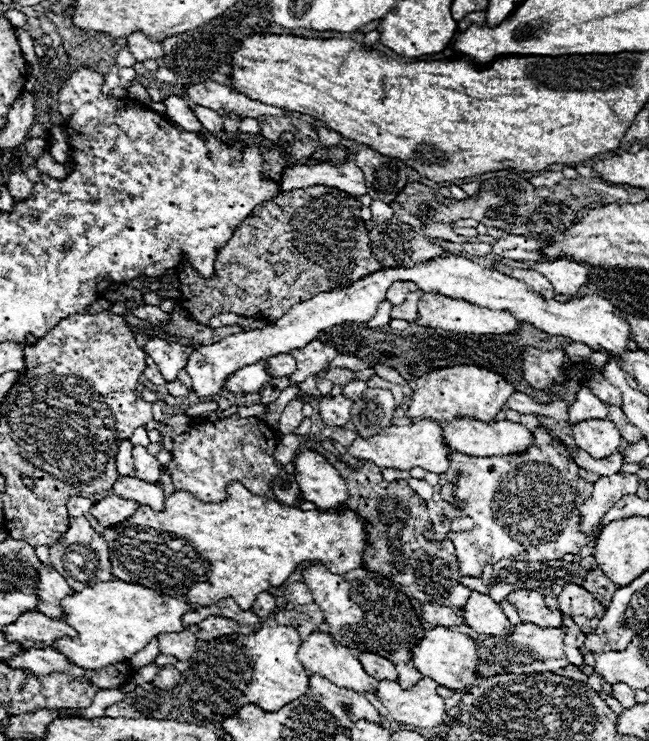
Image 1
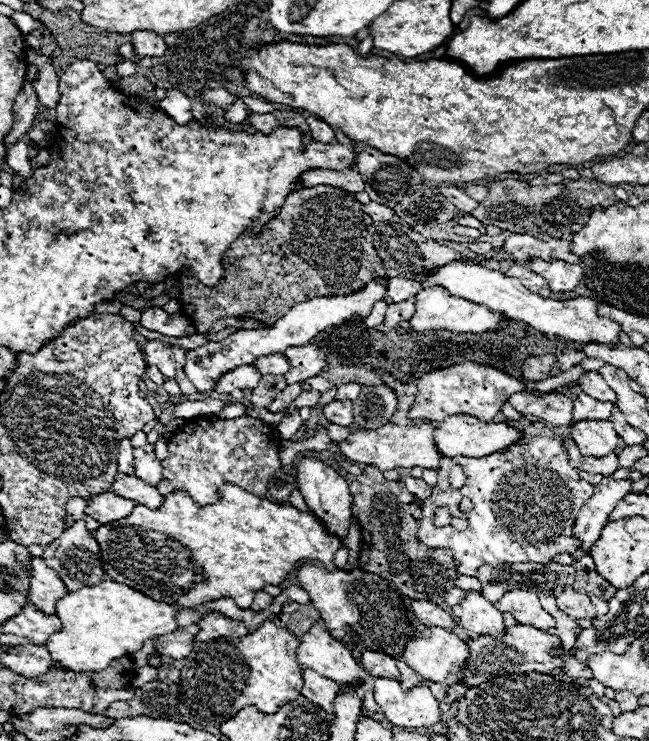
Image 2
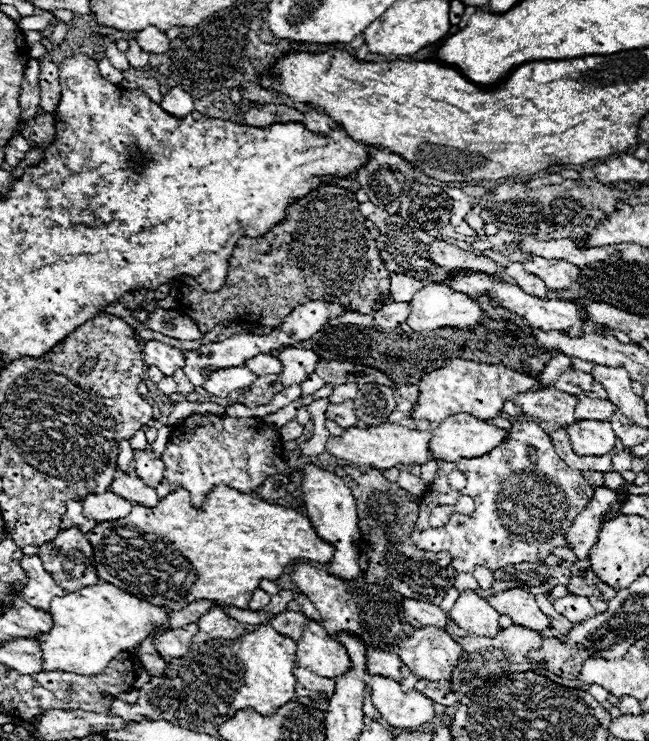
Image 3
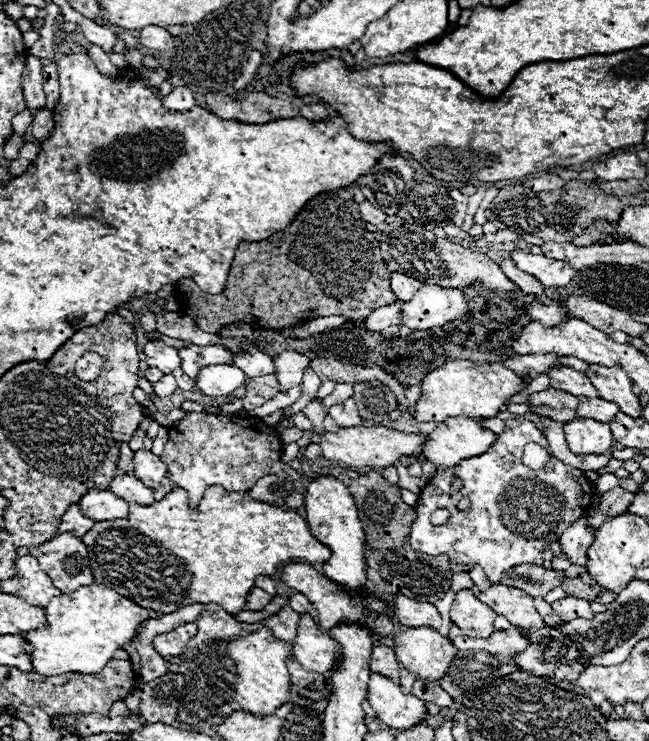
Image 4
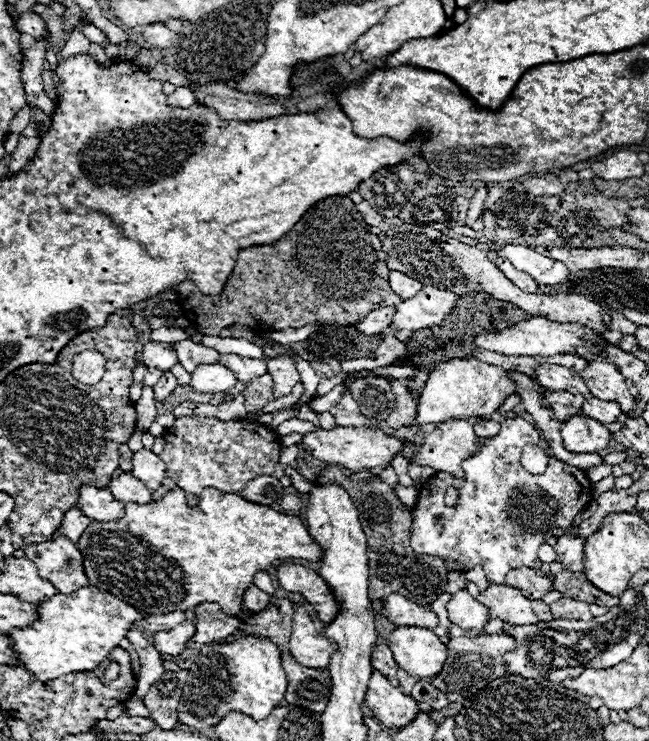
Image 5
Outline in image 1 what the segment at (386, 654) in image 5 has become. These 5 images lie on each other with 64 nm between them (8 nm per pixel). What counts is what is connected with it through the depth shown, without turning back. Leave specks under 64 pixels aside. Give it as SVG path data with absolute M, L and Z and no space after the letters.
M362 652L358 656L358 660L362 662L364 670L376 678L376 680L396 680L396 668L392 662L388 662L386 658L380 658L378 654L368 654L368 652Z

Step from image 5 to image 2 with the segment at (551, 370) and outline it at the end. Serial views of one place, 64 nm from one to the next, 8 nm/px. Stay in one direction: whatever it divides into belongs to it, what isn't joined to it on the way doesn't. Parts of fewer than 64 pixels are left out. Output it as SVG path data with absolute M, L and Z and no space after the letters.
M584 372L576 384L582 388L582 392L592 394L592 398L604 398L604 402L616 404L614 390L604 382L604 378L598 372Z

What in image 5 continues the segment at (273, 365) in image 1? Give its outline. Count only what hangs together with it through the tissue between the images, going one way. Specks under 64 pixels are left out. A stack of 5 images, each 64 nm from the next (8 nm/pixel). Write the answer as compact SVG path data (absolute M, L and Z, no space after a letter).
M222 354L220 364L230 368L232 372L236 372L240 382L248 382L248 380L268 372L264 358L242 358L238 354Z

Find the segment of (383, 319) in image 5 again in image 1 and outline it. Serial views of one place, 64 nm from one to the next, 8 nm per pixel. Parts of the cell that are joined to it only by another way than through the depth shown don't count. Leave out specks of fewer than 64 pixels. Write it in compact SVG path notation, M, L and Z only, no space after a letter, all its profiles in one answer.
M416 290L416 294L408 294L408 298L402 306L394 306L392 320L400 318L400 320L406 320L406 322L414 322L418 318L418 302L420 302L422 294L424 294L422 290Z

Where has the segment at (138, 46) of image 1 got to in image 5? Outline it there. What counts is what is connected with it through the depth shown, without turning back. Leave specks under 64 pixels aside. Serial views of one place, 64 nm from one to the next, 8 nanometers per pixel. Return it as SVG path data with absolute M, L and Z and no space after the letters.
M150 24L148 32L144 32L144 38L148 44L152 44L156 48L172 48L179 35L168 30L164 24Z

